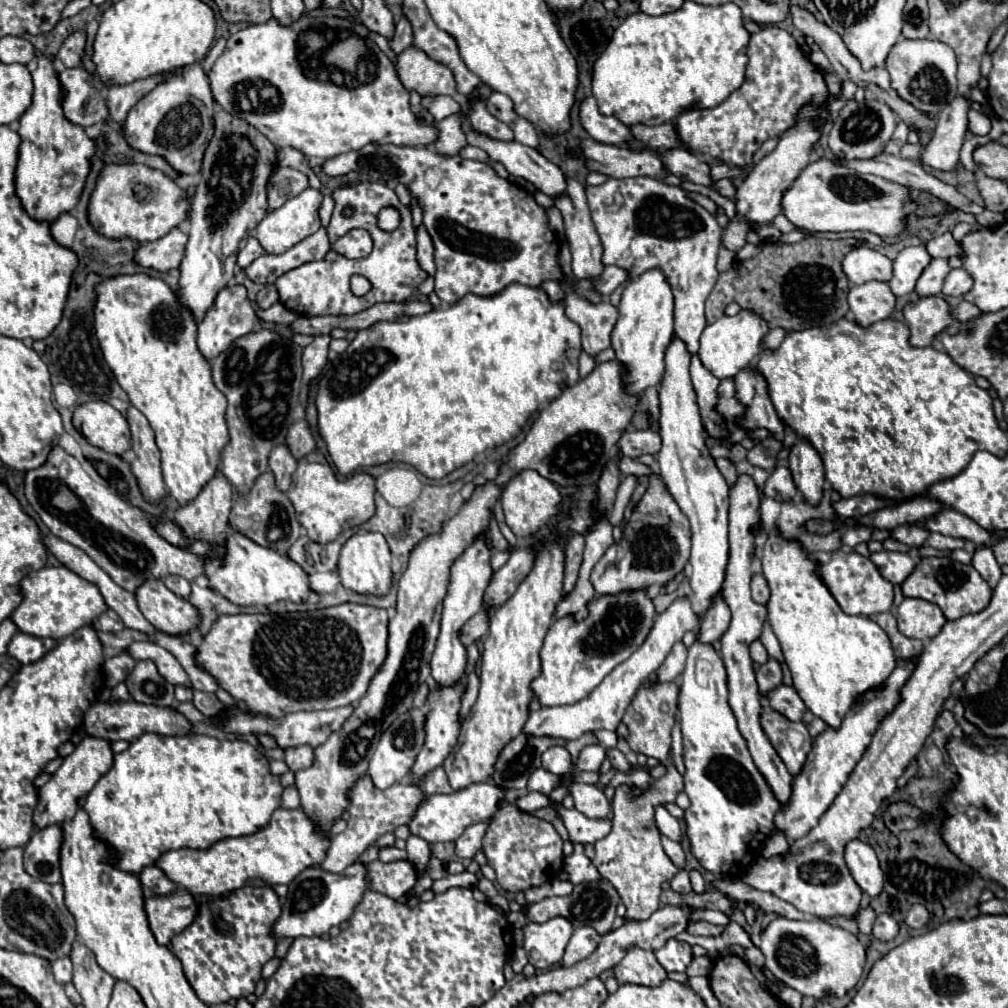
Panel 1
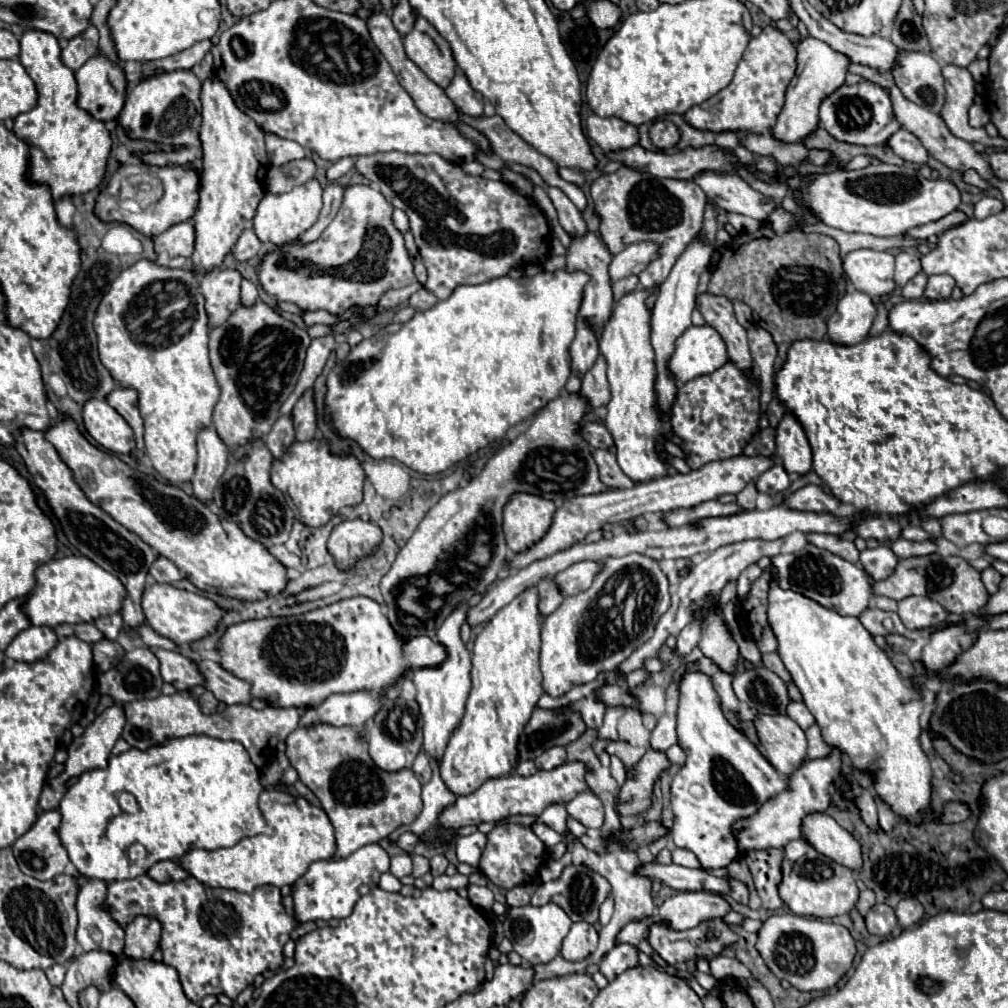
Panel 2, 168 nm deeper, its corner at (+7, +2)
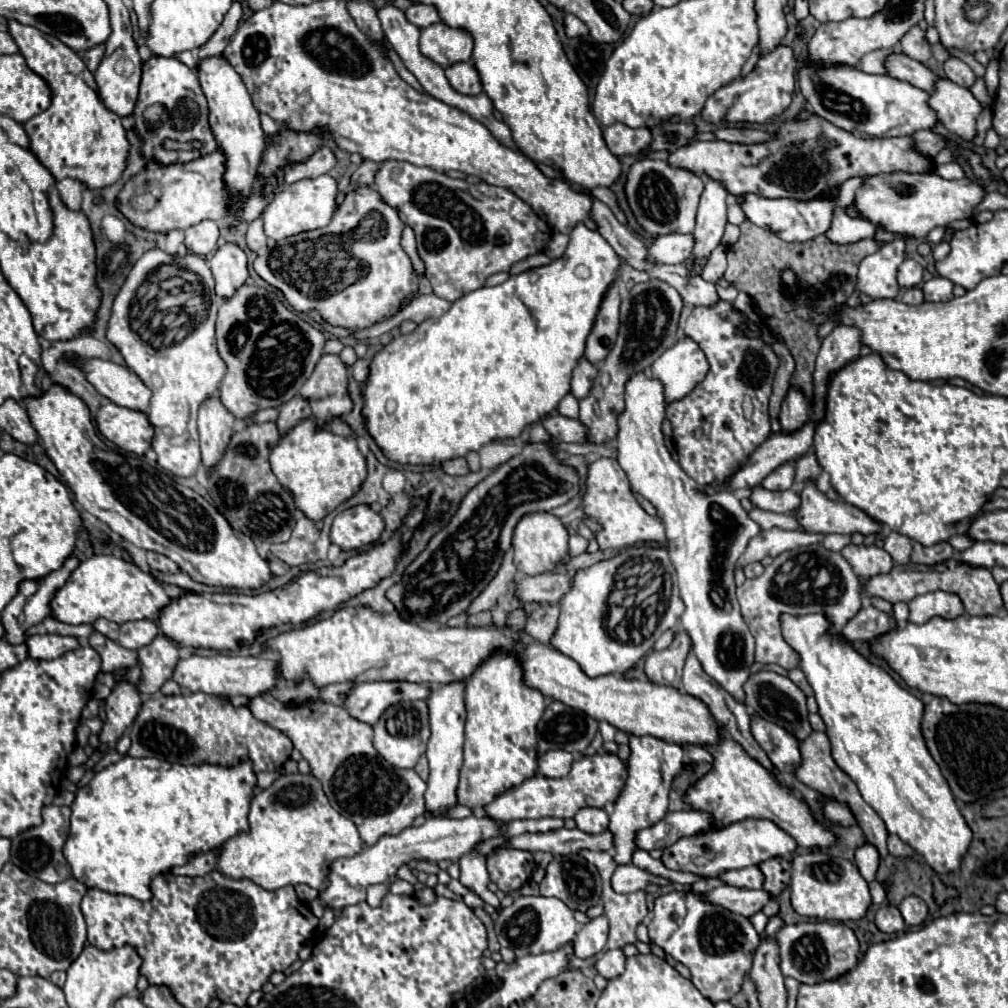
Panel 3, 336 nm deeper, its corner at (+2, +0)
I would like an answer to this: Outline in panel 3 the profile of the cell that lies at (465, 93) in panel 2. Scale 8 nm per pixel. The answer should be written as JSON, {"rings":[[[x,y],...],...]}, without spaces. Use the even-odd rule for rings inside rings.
{"rings":[[[458,62],[458,64],[448,66],[446,78],[454,86],[454,90],[458,90],[462,94],[480,94],[482,92],[480,76],[472,62]]]}

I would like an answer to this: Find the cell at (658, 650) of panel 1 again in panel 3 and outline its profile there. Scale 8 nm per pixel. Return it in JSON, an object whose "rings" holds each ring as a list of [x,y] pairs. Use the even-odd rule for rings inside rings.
{"rings":[[[772,528],[772,530],[762,530],[756,538],[750,540],[750,546],[746,548],[744,556],[738,560],[738,566],[746,566],[750,562],[758,562],[764,556],[772,556],[776,558],[778,554],[786,552],[786,550],[794,550],[798,546],[810,546],[816,542],[822,542],[824,536],[816,534],[816,532],[800,532],[800,530],[780,530],[780,528]]]}

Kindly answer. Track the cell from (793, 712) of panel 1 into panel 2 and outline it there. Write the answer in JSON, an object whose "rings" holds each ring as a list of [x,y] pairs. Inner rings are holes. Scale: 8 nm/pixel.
{"rings":[[[791,700],[789,702],[789,706],[787,706],[787,716],[791,718],[791,720],[795,720],[803,730],[807,730],[815,720],[813,720],[813,714],[805,708],[805,704],[803,702],[795,702],[795,700]]]}

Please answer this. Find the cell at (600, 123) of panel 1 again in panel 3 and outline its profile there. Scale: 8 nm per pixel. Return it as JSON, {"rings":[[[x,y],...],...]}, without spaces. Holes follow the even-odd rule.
{"rings":[[[612,124],[604,128],[604,140],[612,154],[616,156],[634,156],[646,150],[652,142],[648,128],[630,128],[626,124]]]}

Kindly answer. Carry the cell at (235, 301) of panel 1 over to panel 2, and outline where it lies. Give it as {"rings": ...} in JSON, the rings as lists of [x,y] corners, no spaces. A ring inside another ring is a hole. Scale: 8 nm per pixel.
{"rings":[[[215,268],[201,280],[201,292],[205,298],[205,312],[209,316],[209,328],[217,328],[229,320],[229,316],[241,306],[239,286],[241,274],[237,270]]]}

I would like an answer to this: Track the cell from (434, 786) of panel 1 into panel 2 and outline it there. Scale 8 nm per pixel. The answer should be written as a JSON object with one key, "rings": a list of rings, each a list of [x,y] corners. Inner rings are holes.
{"rings":[[[419,752],[415,764],[413,764],[413,772],[417,776],[417,780],[421,780],[421,784],[427,784],[433,776],[433,770],[431,770],[431,762],[429,762],[429,756],[425,752]]]}

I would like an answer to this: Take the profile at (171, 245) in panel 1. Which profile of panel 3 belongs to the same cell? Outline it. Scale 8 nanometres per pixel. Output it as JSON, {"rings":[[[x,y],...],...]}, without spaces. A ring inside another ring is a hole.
{"rings":[[[202,220],[200,224],[190,226],[184,234],[186,234],[186,246],[190,252],[198,256],[208,256],[210,252],[216,250],[220,230],[214,220]]]}

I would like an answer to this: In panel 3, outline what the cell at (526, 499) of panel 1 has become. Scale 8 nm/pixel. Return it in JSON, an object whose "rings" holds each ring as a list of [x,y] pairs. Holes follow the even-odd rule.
{"rings":[[[534,512],[526,514],[512,536],[514,546],[514,564],[520,572],[528,576],[538,576],[544,572],[556,572],[560,564],[568,558],[568,532],[562,526],[560,518],[548,514],[548,512]]]}

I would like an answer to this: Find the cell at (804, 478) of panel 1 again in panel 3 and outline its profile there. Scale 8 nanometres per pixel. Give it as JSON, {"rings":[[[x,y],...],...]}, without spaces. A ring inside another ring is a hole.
{"rings":[[[790,388],[782,402],[782,412],[778,416],[782,430],[796,430],[798,426],[802,426],[802,422],[806,422],[810,414],[808,408],[810,404],[808,404],[808,398],[802,394],[802,390]]]}

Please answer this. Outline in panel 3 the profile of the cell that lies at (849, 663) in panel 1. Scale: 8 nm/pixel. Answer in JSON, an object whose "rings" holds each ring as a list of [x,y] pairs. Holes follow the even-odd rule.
{"rings":[[[790,614],[782,616],[784,640],[800,654],[800,668],[804,670],[810,686],[816,692],[816,702],[820,708],[820,716],[826,724],[826,734],[830,738],[832,756],[836,764],[856,782],[862,798],[886,822],[890,834],[894,832],[902,842],[914,848],[934,872],[958,872],[962,858],[972,842],[972,830],[960,814],[950,786],[946,778],[942,778],[938,764],[926,750],[920,732],[924,704],[908,690],[898,686],[894,678],[882,668],[864,660],[848,642],[840,640],[840,634],[830,634],[828,628],[830,622],[822,614],[806,614],[798,618]]]}

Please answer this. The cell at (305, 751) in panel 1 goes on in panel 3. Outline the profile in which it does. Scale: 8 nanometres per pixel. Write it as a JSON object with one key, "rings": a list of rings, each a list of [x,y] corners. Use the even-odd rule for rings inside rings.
{"rings":[[[270,694],[252,698],[248,708],[258,720],[292,740],[294,748],[310,762],[312,774],[322,782],[334,810],[358,826],[366,846],[376,844],[384,834],[402,832],[412,826],[416,816],[424,814],[426,782],[414,770],[388,764],[372,746],[372,726],[352,718],[346,708],[322,700],[288,706]]]}

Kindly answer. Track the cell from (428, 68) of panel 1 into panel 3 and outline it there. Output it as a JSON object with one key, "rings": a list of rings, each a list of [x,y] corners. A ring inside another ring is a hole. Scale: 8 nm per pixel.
{"rings":[[[442,22],[424,28],[420,34],[420,52],[442,68],[452,66],[454,62],[468,62],[472,48],[474,40],[466,30],[452,30]]]}

